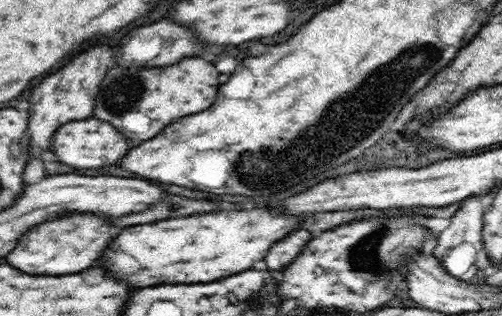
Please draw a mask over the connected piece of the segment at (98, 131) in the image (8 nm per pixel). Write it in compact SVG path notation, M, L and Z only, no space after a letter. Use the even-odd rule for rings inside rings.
M95 117L65 123L63 127L59 127L53 139L53 153L57 155L57 159L77 169L99 169L103 167L105 157L107 157L107 167L115 165L123 155L127 155L127 151L129 151L129 141L111 123L103 123Z

